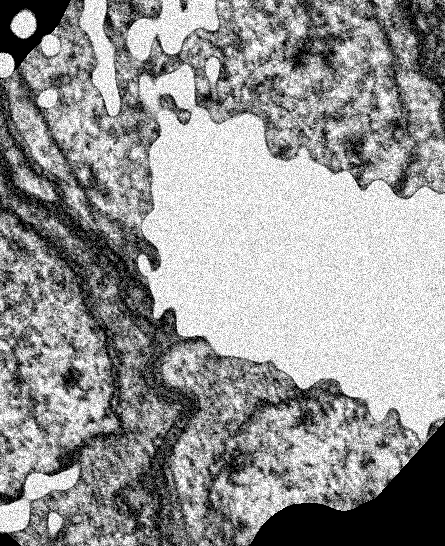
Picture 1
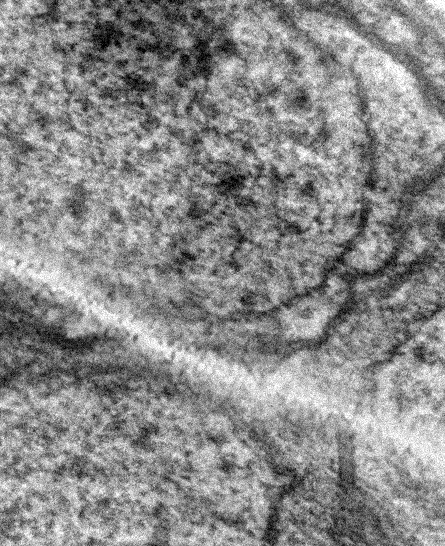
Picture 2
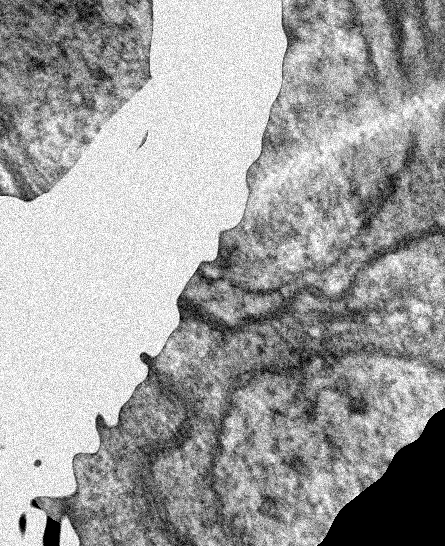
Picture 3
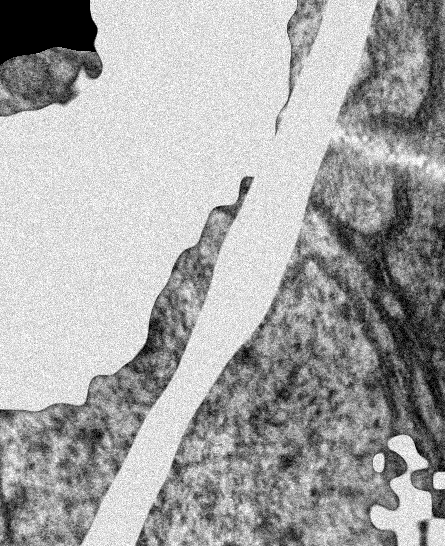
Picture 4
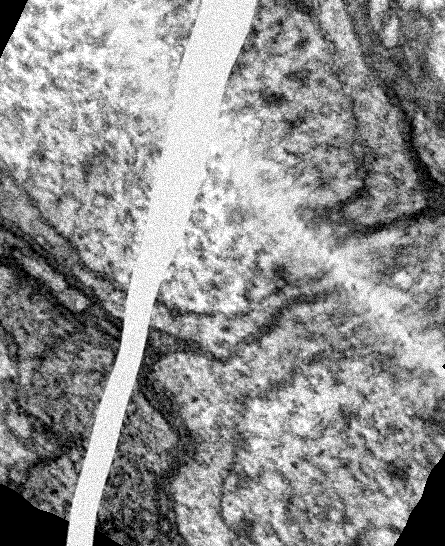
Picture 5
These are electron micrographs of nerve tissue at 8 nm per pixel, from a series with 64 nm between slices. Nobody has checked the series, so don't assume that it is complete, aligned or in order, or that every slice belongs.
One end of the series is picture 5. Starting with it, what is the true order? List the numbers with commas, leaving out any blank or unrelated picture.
5, 4, 3, 2, 1

